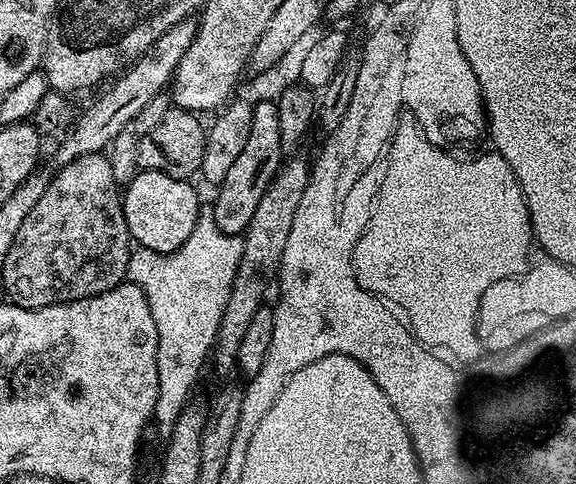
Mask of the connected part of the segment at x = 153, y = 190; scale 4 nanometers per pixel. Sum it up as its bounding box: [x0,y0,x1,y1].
[122,170,202,252]

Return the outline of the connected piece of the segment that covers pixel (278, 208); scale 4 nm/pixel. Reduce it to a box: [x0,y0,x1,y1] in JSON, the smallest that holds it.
[210,154,312,376]

